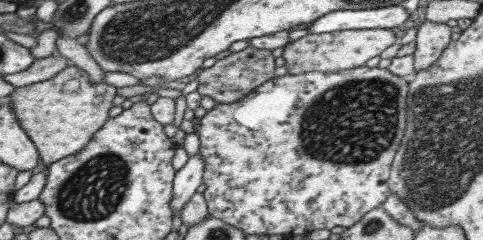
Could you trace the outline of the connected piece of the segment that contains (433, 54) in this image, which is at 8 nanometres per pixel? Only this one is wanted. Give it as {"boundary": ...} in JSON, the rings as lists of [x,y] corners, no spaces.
{"boundary":[[[425,20],[417,26],[415,49],[412,53],[413,69],[421,71],[429,67],[451,42],[450,25]]]}

